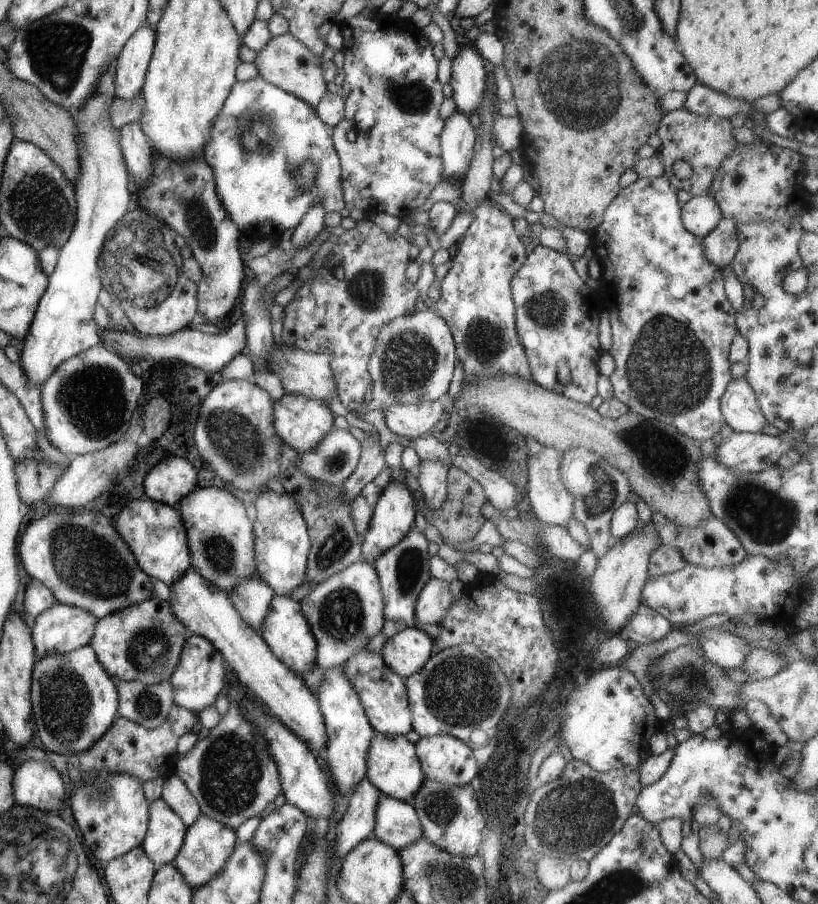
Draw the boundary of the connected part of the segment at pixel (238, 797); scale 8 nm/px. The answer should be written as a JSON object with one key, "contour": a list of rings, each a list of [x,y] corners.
{"contour":[[[240,682],[238,685],[232,683],[230,690],[226,690],[231,700],[229,712],[204,740],[186,755],[177,756],[174,770],[196,798],[203,815],[234,830],[260,815],[283,792],[277,765],[268,753],[266,743],[255,734],[237,708],[235,694],[240,691],[250,695]]]}

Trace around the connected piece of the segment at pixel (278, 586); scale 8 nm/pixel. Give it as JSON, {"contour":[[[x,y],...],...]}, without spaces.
{"contour":[[[268,489],[261,492],[255,502],[257,520],[253,524],[255,539],[255,562],[258,576],[271,587],[275,595],[290,597],[307,578],[308,556],[311,539],[306,522],[298,504],[286,492],[277,494]]]}

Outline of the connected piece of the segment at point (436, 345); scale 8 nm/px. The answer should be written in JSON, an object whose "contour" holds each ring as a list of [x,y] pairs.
{"contour":[[[429,307],[397,317],[381,327],[369,361],[371,407],[423,404],[443,400],[449,391],[457,360],[456,344],[446,320]]]}

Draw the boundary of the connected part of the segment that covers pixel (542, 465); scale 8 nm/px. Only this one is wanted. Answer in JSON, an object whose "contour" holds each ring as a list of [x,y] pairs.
{"contour":[[[544,447],[540,453],[528,455],[529,474],[527,476],[527,488],[529,506],[538,521],[548,525],[561,525],[566,527],[573,518],[574,496],[564,487],[560,479],[560,460],[563,452],[553,448]]]}

